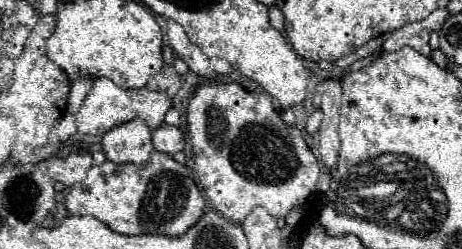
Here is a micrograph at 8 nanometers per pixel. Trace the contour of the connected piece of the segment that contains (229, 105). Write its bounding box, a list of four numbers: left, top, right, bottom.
[188,82,318,222]

